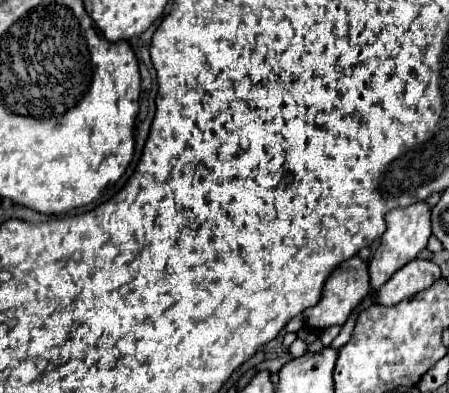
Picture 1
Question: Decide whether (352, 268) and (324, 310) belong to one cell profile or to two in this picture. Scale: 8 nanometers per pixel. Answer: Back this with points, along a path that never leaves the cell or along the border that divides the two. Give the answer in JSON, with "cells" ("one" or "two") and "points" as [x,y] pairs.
{"cells":"one","points":[[330,289]]}

